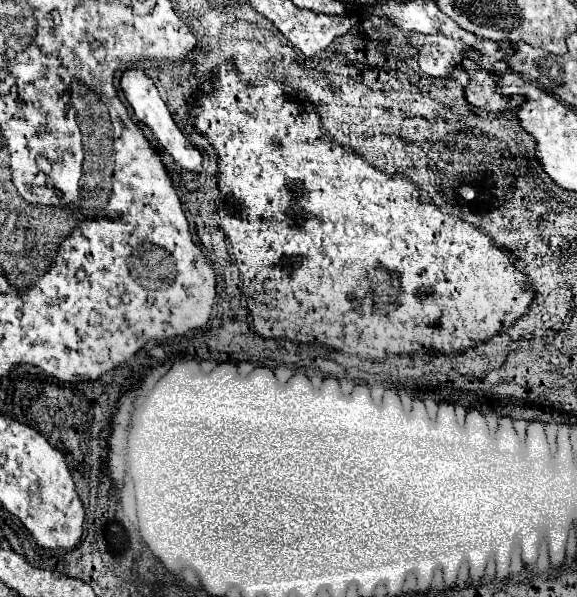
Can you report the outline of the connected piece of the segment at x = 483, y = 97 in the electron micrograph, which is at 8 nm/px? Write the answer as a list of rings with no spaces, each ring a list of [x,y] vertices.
[[[463,58],[461,66],[469,74],[469,84],[465,86],[465,100],[469,102],[469,106],[489,112],[505,112],[511,108],[509,100],[497,92],[497,74],[475,68],[475,62],[471,58]]]

